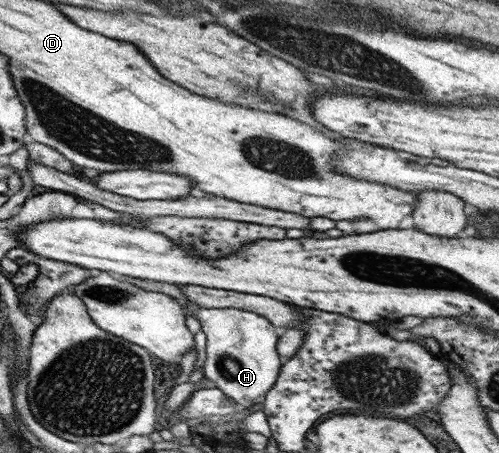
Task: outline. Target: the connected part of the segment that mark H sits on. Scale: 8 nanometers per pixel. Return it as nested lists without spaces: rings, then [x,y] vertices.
[[[186,306],[182,312],[192,316],[201,325],[205,338],[205,358],[203,376],[212,380],[216,388],[236,404],[244,407],[262,400],[266,391],[274,384],[281,362],[275,351],[279,329],[270,324],[266,318],[238,308],[199,308],[189,313]]]

